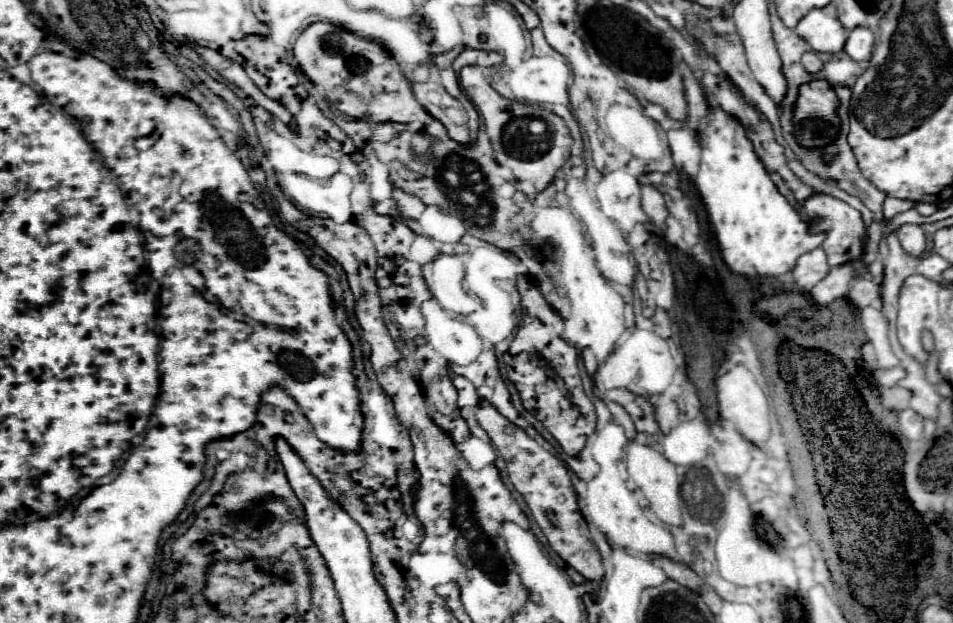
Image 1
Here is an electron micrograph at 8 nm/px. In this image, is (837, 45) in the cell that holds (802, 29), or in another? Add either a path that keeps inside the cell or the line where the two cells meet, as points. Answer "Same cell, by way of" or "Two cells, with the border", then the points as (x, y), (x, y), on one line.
Same cell, by way of (819, 37)

